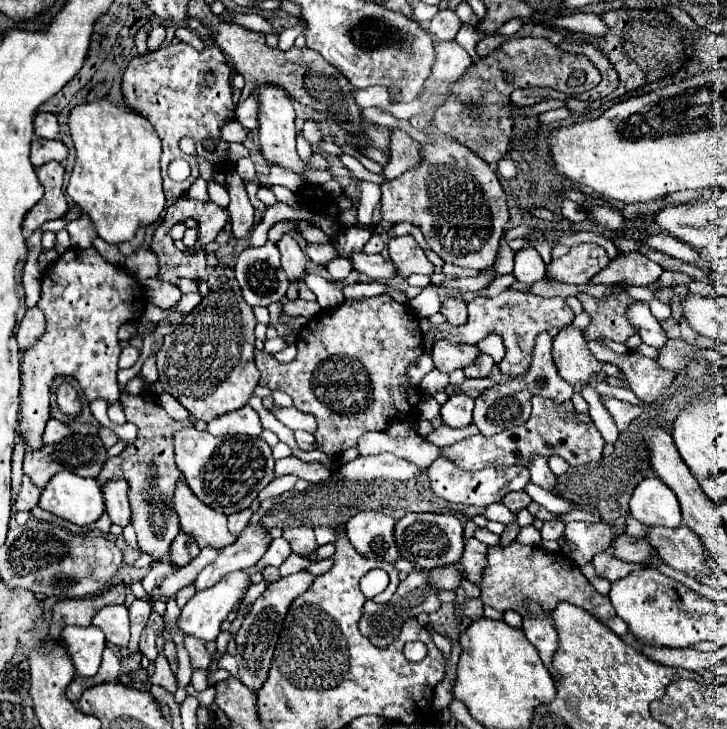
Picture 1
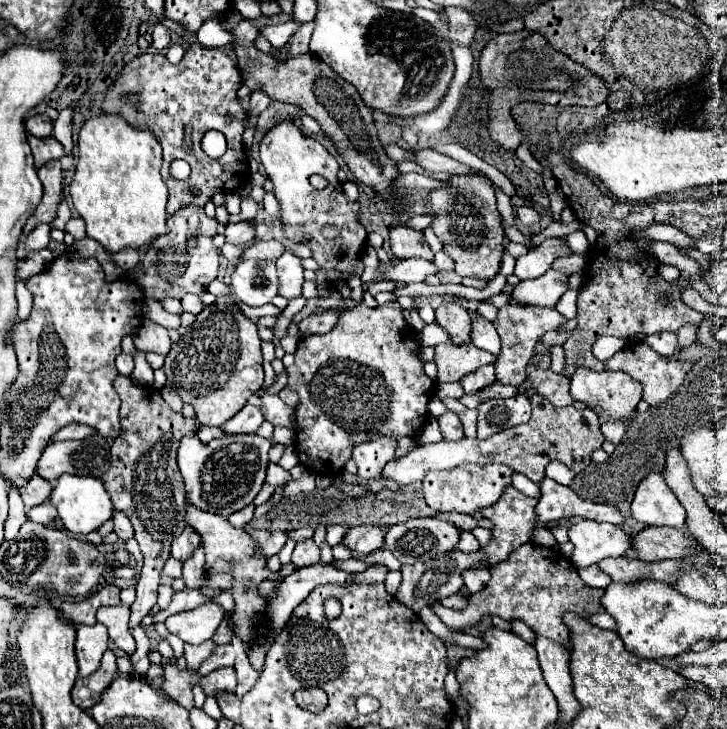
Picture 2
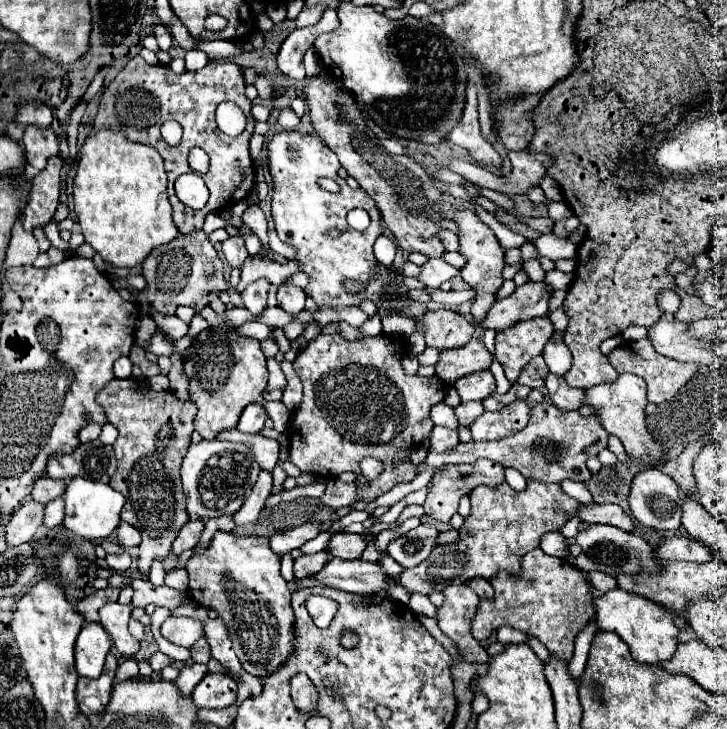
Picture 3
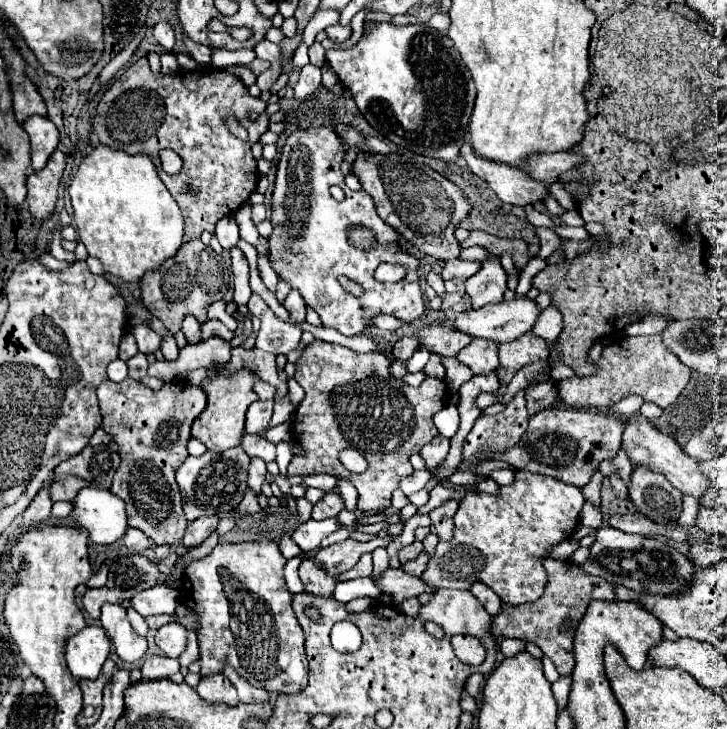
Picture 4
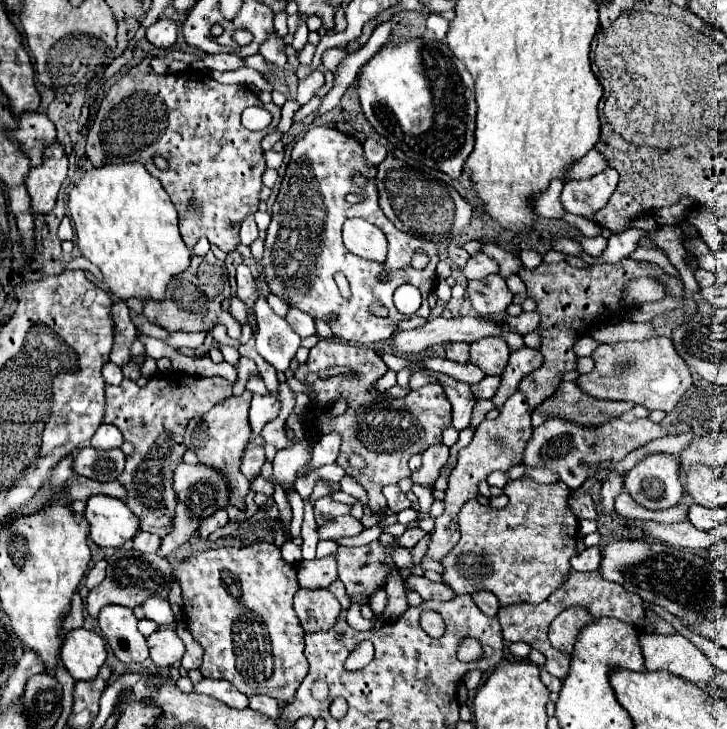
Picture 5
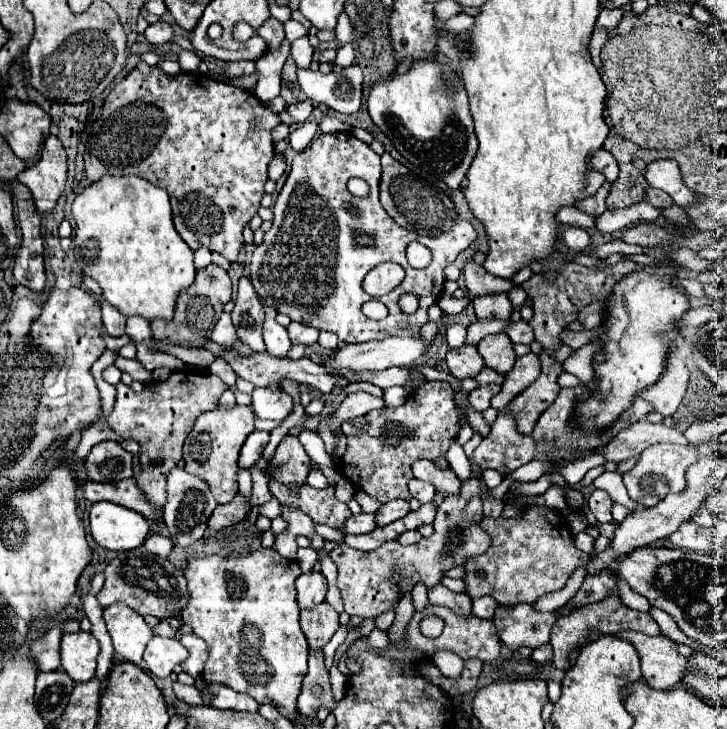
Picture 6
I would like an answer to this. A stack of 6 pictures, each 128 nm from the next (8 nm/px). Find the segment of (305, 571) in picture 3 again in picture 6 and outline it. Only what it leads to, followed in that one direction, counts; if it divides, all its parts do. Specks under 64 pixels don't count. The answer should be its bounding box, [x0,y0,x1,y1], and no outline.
[300,602,340,652]

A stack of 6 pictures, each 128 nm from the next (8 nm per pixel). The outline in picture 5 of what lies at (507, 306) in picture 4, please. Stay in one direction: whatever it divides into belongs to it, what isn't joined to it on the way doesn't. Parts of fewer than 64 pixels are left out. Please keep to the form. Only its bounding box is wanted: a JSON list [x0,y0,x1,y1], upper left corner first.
[394,316,524,356]

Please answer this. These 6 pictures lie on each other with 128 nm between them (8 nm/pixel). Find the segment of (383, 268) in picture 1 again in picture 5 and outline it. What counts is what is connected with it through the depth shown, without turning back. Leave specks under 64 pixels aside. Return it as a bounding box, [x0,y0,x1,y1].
[464,254,498,280]

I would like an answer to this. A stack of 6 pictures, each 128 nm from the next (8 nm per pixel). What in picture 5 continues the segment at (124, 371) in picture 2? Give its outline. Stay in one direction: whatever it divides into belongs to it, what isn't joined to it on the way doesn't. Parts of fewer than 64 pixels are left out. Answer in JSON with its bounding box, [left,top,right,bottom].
[102,362,122,384]

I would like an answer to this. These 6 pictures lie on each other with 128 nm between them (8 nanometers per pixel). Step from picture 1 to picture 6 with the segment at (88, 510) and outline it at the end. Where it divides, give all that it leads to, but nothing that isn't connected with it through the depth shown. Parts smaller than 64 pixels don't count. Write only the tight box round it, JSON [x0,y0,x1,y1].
[90,502,150,550]

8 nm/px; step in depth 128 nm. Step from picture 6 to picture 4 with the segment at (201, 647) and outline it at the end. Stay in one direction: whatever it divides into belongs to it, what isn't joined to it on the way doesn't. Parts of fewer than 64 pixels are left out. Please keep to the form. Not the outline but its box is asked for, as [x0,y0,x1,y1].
[180,630,200,666]

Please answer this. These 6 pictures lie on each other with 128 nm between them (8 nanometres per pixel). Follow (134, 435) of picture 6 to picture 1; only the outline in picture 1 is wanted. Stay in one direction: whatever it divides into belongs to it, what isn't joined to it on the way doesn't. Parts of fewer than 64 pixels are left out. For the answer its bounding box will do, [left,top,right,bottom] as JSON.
[98,386,192,652]

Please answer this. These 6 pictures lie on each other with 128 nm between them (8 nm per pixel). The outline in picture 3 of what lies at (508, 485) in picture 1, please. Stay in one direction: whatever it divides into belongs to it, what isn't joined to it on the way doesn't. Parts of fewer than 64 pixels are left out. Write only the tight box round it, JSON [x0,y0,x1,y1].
[424,460,504,522]

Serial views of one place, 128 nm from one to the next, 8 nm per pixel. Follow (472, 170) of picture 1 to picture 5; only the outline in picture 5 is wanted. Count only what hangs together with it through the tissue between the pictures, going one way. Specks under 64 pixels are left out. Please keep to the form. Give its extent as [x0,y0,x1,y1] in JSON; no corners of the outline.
[468,276,512,316]

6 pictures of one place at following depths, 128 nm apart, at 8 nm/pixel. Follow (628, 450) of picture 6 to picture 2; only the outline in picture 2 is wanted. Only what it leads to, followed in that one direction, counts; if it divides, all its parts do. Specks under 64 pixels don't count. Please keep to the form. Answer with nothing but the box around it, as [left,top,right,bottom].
[382,394,604,484]

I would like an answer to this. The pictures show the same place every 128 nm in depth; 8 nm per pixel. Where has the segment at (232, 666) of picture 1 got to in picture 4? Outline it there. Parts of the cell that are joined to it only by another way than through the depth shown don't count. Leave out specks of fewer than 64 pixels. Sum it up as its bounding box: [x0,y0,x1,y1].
[196,674,238,706]

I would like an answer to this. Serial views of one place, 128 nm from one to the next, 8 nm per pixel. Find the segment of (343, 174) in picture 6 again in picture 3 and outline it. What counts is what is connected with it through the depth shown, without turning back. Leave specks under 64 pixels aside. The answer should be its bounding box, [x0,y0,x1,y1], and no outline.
[268,130,408,314]

